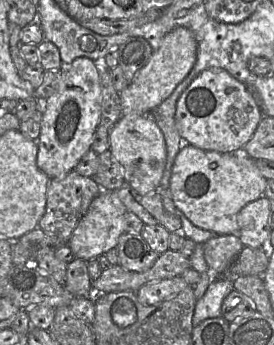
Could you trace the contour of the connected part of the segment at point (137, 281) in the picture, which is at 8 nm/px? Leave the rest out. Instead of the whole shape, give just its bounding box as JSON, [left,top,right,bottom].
[130,250,191,292]

